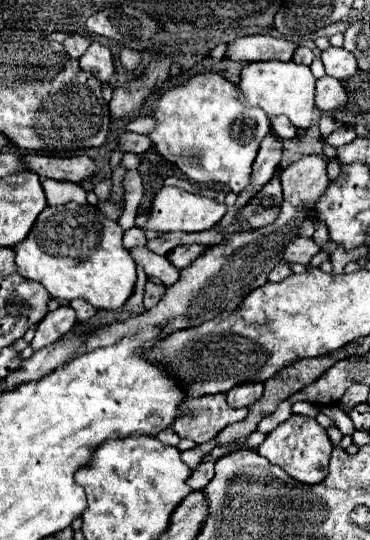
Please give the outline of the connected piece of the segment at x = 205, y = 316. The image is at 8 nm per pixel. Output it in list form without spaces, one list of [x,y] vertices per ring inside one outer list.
[[[303,156],[301,160],[293,162],[287,170],[281,172],[285,200],[283,200],[281,212],[273,224],[263,226],[259,230],[237,230],[231,234],[231,238],[227,242],[209,246],[191,266],[181,270],[181,278],[173,286],[167,288],[165,296],[161,298],[161,302],[155,308],[147,310],[141,316],[135,316],[125,322],[117,322],[117,324],[97,330],[91,338],[87,338],[87,342],[79,348],[77,354],[91,352],[99,346],[115,344],[119,338],[141,332],[147,326],[157,326],[163,320],[169,320],[169,324],[161,332],[163,336],[167,336],[177,330],[199,326],[207,320],[213,320],[217,314],[237,310],[239,304],[245,300],[245,296],[249,292],[253,292],[255,288],[263,286],[267,282],[267,274],[277,264],[283,262],[285,244],[297,238],[299,226],[305,220],[307,212],[313,208],[317,198],[321,194],[325,194],[325,190],[329,186],[325,166],[327,166],[327,162],[319,156]]]

